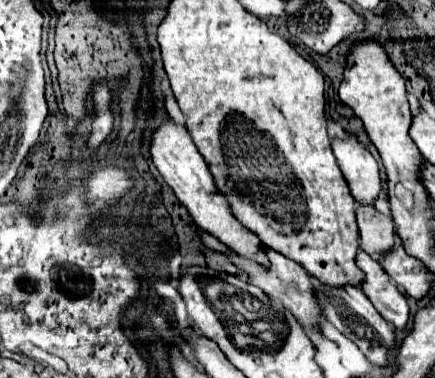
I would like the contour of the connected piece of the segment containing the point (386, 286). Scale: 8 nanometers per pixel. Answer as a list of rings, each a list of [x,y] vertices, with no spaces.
[[[364,250],[358,252],[356,260],[360,270],[366,274],[362,292],[394,328],[406,330],[410,318],[410,306],[406,302],[406,296],[396,288],[386,270],[378,262],[374,262],[374,258],[370,258]]]

